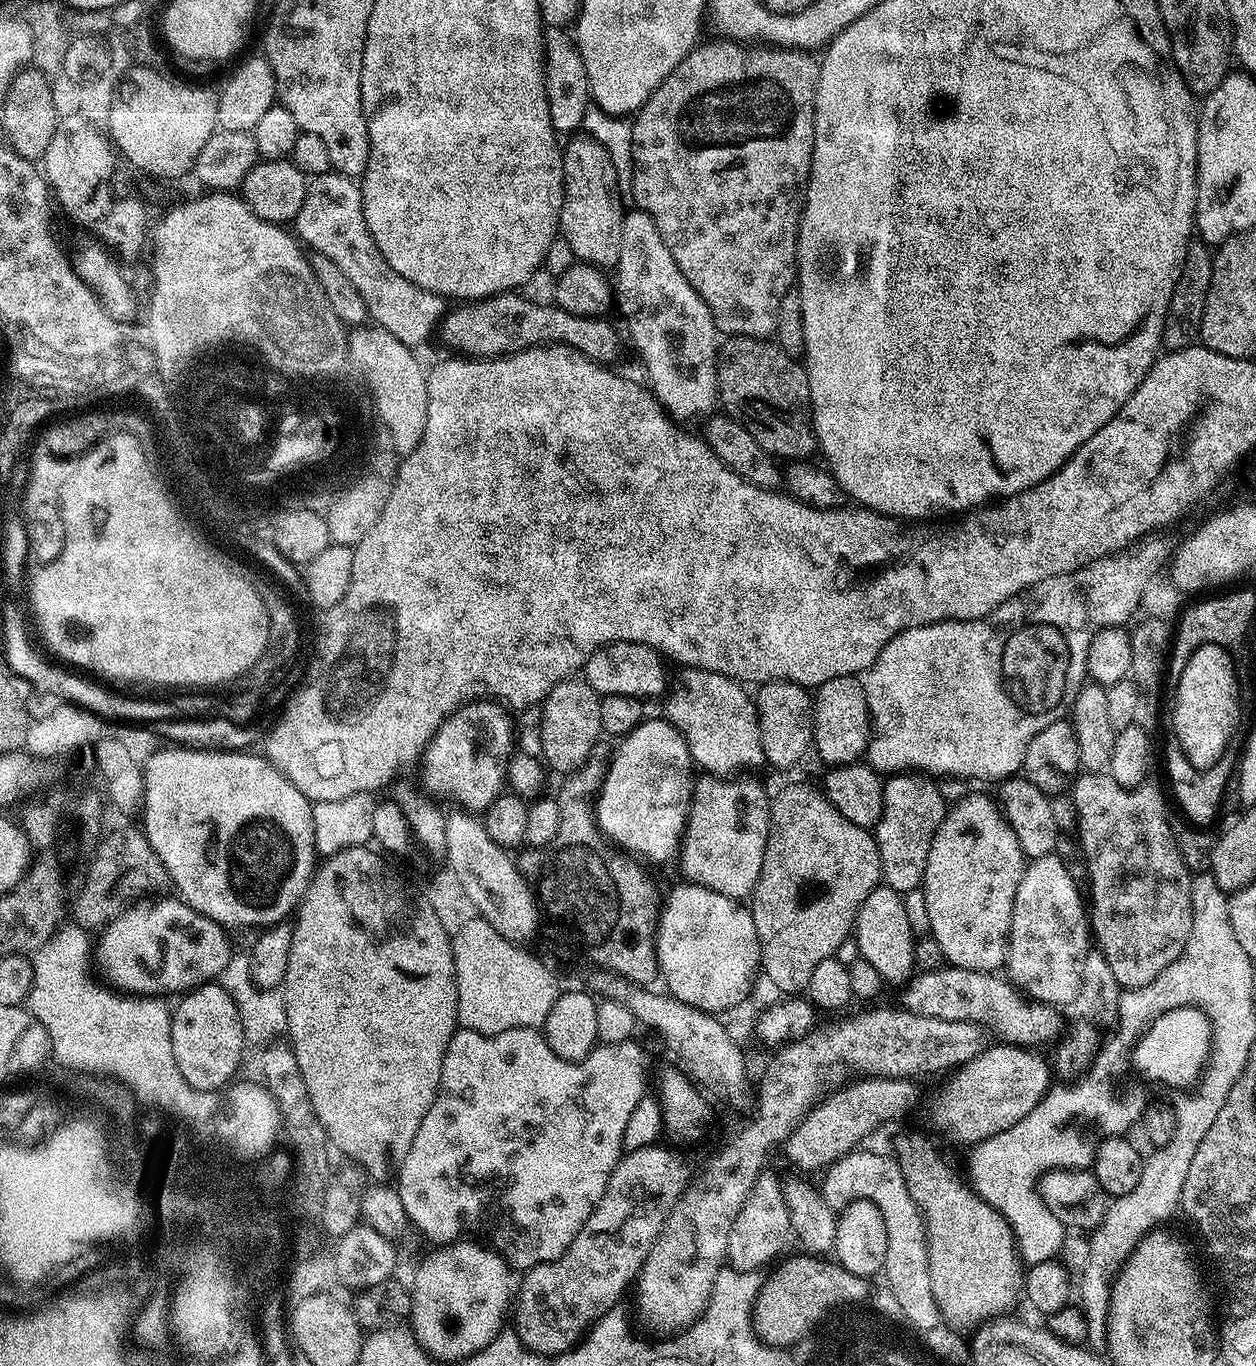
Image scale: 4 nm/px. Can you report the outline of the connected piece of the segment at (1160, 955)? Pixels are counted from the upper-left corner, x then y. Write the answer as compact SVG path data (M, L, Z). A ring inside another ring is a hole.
M1081 771L1072 781L1070 799L1076 811L1078 833L1080 832L1080 844L1084 847L1084 860L1088 863L1088 880L1092 883L1092 904L1090 900L1090 932L1094 937L1094 944L1106 962L1109 963L1111 973L1116 977L1121 989L1141 988L1146 986L1170 966L1182 954L1186 942L1190 938L1190 926L1192 925L1192 903L1190 902L1190 886L1192 885L1193 873L1188 871L1186 862L1176 845L1176 832L1168 821L1168 808L1164 805L1164 796L1152 785L1145 782L1139 788L1123 788L1114 782L1111 774L1104 772Z

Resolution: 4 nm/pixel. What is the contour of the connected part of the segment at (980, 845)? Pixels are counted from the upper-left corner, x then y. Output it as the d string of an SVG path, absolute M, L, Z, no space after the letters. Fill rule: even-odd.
M967 794L945 811L942 826L938 826L938 834L934 834L934 842L930 846L930 858L926 858L926 870L922 891L926 898L926 910L930 914L930 936L941 947L945 961L953 968L965 968L975 972L995 973L1003 969L1008 954L1008 931L1010 930L1010 918L1014 910L1014 894L1018 894L1018 882L1022 882L1022 874L1026 867L1026 857L1018 846L1018 838L1014 838L1014 830L1006 822L1004 813L997 801L988 796L973 796Z

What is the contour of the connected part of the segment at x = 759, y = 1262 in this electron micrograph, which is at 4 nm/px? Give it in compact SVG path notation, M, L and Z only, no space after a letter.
M765 1170L750 1186L750 1194L746 1194L746 1202L742 1202L742 1210L738 1210L734 1226L730 1226L730 1238L726 1238L727 1263L740 1272L755 1272L763 1269L763 1264L771 1265L781 1255L784 1243L790 1240L791 1230L782 1182L771 1170Z

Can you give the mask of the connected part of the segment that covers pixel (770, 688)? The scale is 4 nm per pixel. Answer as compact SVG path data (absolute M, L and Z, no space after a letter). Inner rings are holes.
M771 680L755 689L756 713L760 723L760 745L764 759L776 768L792 768L813 747L814 696L809 689L789 680Z

